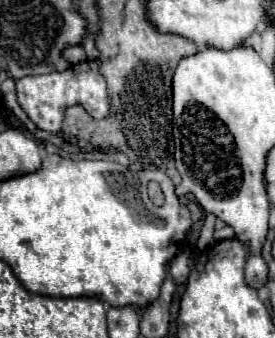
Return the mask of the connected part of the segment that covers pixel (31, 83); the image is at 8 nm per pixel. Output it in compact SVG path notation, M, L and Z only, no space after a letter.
M85 60L69 66L63 72L51 72L47 76L25 76L17 80L17 102L23 112L43 130L59 132L63 122L63 110L81 104L93 118L105 118L109 114L109 98L103 76L99 74L97 60Z

